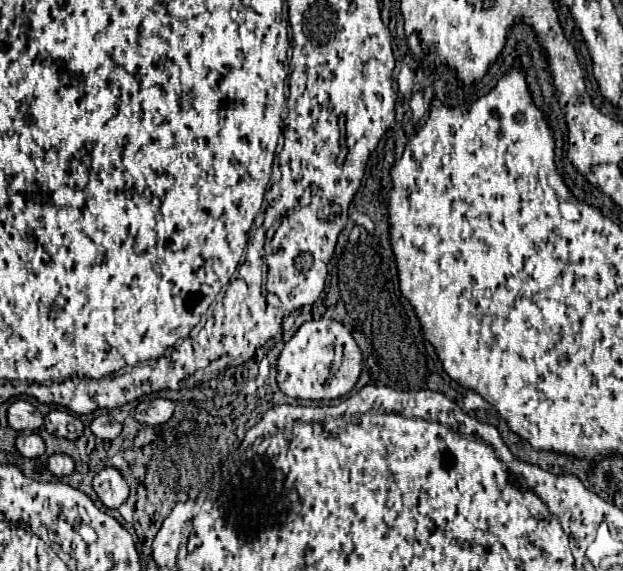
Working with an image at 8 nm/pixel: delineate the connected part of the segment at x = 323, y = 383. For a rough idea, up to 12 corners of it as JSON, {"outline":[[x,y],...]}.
{"outline":[[333,319],[307,321],[277,359],[293,399],[347,395],[363,353]]}

